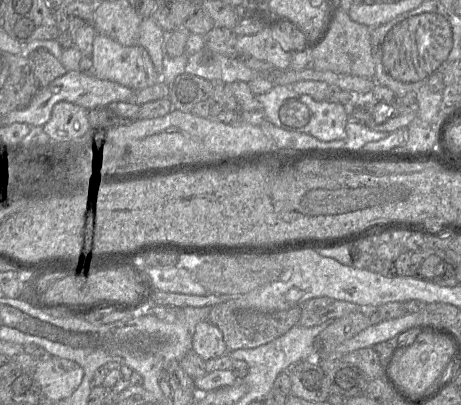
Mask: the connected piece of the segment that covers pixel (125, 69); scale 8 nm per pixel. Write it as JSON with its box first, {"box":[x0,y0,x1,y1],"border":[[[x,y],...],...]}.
{"box":[91,34,160,91],"border":[[[96,34],[91,59],[95,77],[119,83],[133,91],[160,81],[148,52],[138,44],[124,46],[105,35]]]}

